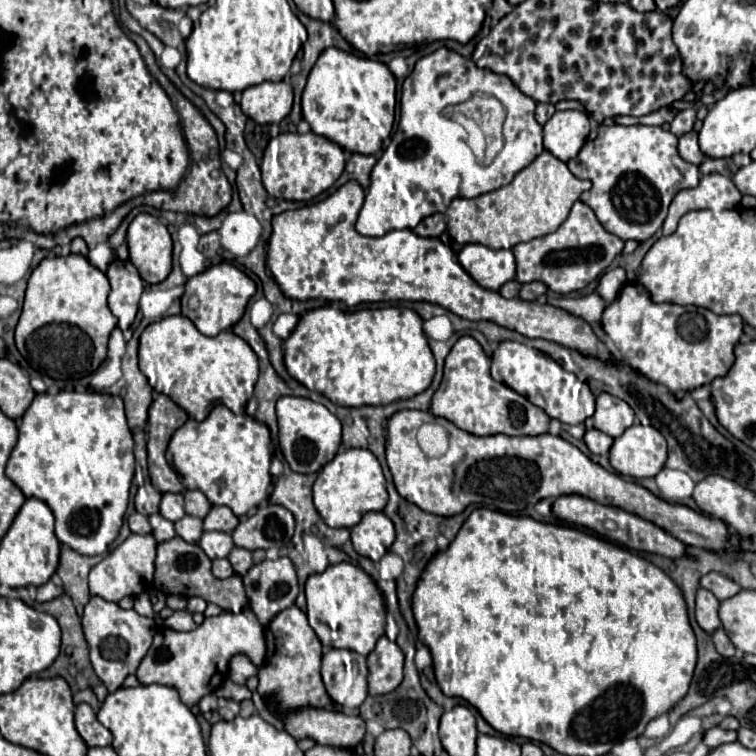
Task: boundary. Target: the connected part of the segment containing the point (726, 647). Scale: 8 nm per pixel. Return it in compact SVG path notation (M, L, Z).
M721 627L713 633L713 645L719 651L719 655L723 655L723 657L733 657L735 655L735 647Z

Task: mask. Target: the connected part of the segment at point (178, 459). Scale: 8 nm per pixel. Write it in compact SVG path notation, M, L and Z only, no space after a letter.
M215 405L201 423L189 419L171 437L166 459L179 473L187 489L199 489L213 505L227 505L237 517L249 513L263 503L271 485L271 453L269 429L246 413L233 413L223 405Z

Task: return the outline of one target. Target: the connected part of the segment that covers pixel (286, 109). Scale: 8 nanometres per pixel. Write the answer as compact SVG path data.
M263 81L243 91L241 109L257 123L279 123L291 113L293 87L289 81Z

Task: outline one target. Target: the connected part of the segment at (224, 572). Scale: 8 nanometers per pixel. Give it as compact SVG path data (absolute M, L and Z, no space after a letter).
M215 559L211 571L213 571L213 575L219 577L219 579L227 579L227 577L231 577L231 575L235 573L233 567L231 567L231 563L229 563L227 559Z

